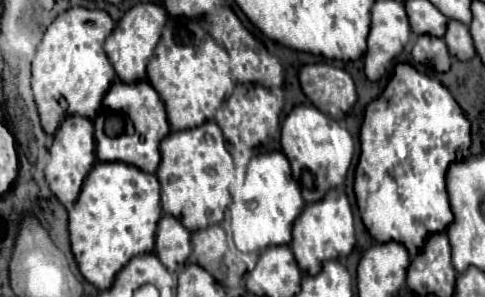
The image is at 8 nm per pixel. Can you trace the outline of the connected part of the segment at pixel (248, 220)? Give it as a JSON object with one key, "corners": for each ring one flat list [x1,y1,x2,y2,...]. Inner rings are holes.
{"corners":[[281,152,255,156,249,162,243,192,227,212,235,246,241,252,249,254,261,252,269,246,289,244,289,234,293,232,293,218,297,218,303,208,305,202,301,198,299,186,293,182,289,160]]}

